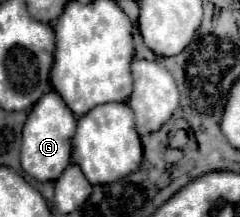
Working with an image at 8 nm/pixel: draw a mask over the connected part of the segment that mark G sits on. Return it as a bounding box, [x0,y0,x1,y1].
[21,90,77,182]

